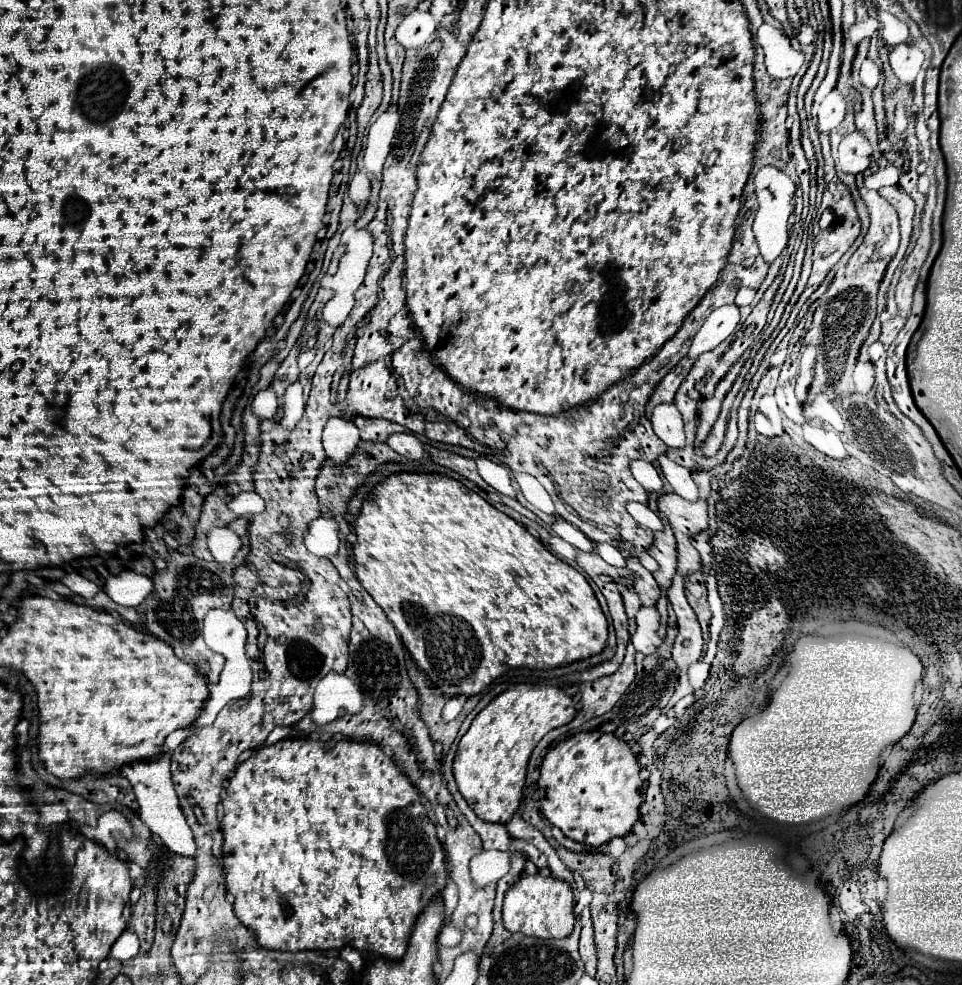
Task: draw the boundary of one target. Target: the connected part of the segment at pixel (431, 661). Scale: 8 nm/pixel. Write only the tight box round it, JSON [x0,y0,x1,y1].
[353,473,607,697]

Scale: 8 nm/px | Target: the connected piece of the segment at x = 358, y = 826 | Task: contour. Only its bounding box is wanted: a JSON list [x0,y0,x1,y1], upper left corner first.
[223,739,447,961]

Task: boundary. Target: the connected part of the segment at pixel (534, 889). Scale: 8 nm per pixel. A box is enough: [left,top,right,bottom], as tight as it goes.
[503,875,575,939]

